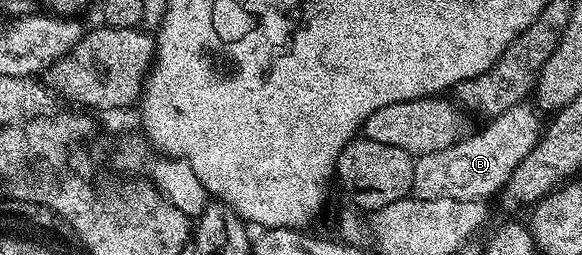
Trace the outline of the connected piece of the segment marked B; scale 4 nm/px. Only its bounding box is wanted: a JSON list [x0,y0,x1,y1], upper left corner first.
[411,103,542,201]

